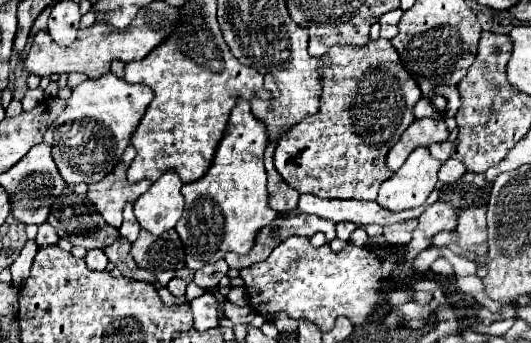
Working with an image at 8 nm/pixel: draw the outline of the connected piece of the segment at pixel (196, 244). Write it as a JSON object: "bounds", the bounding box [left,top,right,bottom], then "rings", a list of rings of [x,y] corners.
{"bounds":[175,98,277,268],"rings":[[[239,98],[217,148],[213,166],[201,180],[181,188],[185,196],[185,214],[175,230],[185,248],[187,268],[203,268],[209,262],[223,260],[227,252],[247,254],[253,248],[259,230],[277,218],[277,212],[269,206],[267,174],[263,168],[265,148],[265,126],[253,118],[249,102]]]}

